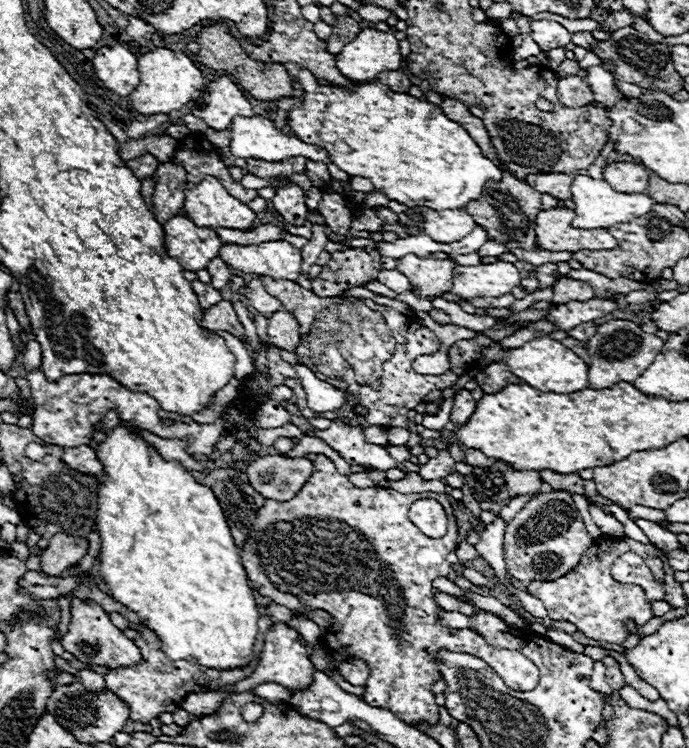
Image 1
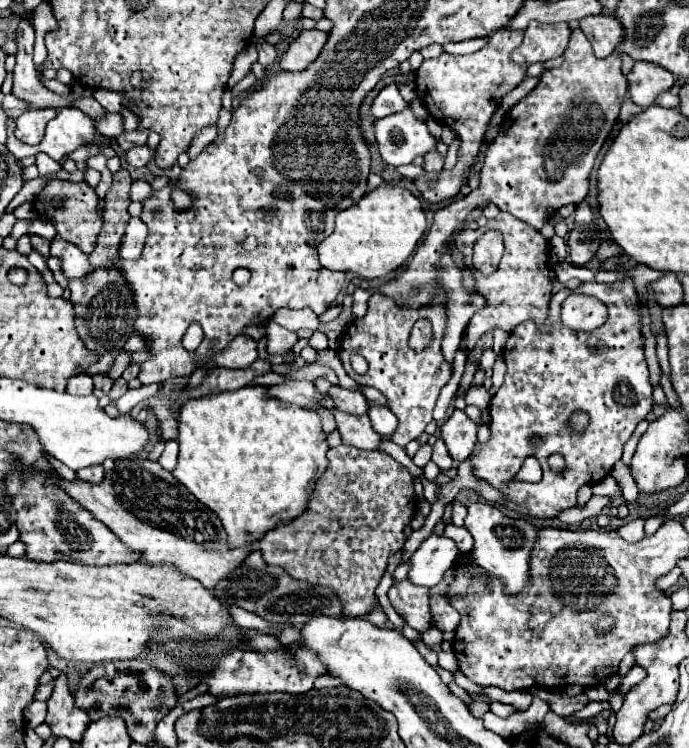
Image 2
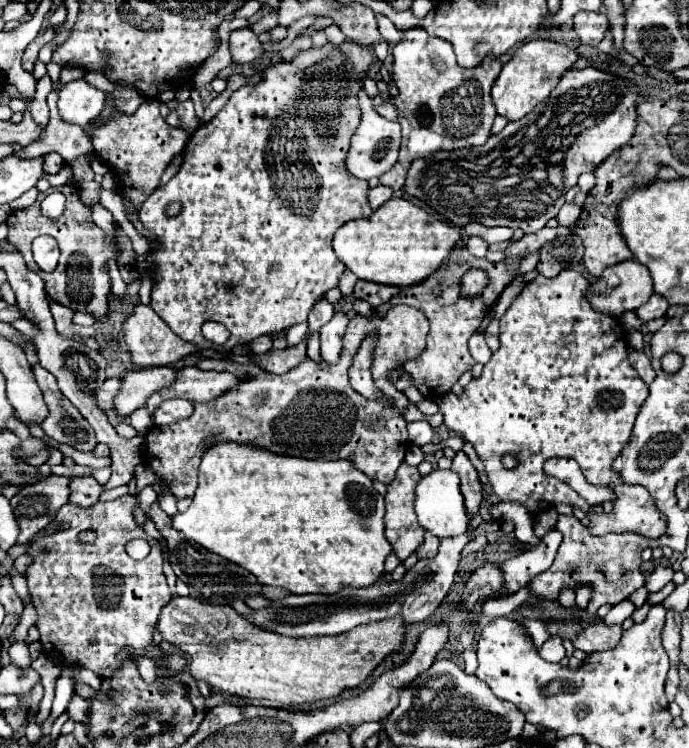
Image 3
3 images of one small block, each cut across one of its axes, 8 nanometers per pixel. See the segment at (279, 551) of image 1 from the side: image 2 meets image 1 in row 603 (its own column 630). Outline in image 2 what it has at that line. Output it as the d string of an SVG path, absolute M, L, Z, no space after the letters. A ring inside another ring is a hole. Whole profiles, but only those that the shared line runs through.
M630 276L612 284L586 282L576 290L562 288L552 296L548 324L542 328L522 322L510 332L502 354L508 366L506 378L490 402L492 438L474 454L472 468L478 478L488 480L510 500L508 506L512 510L526 516L554 518L556 512L576 504L576 492L582 484L600 482L610 474L614 462L622 458L622 446L632 436L636 424L652 410L652 386L644 358L640 310L642 302ZM570 294L588 294L604 302L608 308L606 324L590 334L562 326L560 306ZM574 410L590 414L590 426L582 434L574 434L566 428ZM534 434L542 440L530 446L528 440ZM554 452L566 458L566 470L562 474L552 472L546 462ZM528 456L538 458L542 480L534 484L508 484Z

